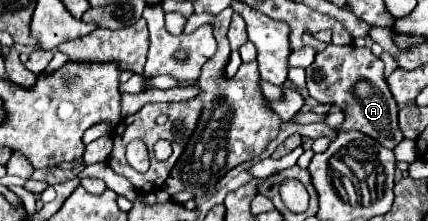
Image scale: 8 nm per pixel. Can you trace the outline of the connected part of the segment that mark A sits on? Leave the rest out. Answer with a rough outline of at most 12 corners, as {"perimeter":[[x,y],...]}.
{"perimeter":[[327,46],[307,68],[317,102],[389,150],[403,140],[383,60]]}

